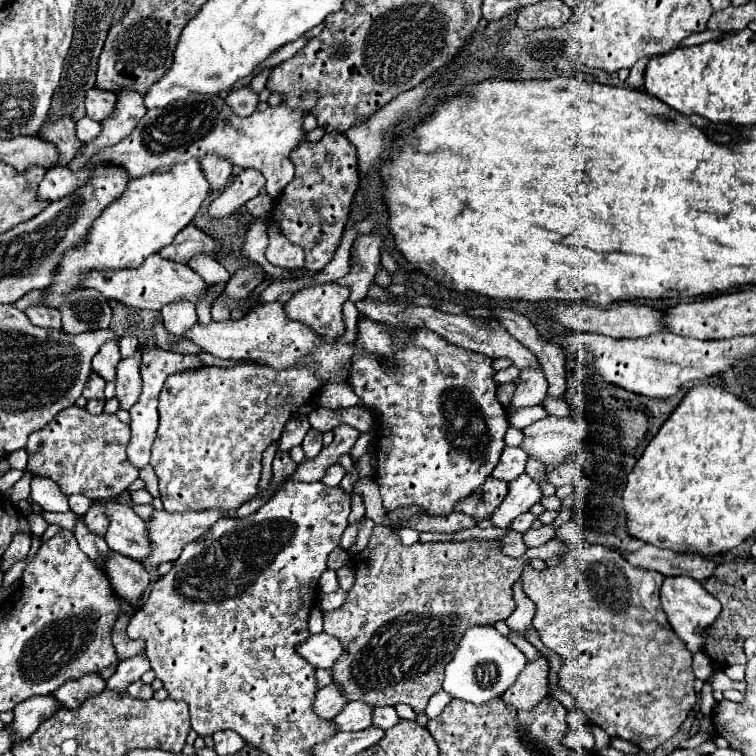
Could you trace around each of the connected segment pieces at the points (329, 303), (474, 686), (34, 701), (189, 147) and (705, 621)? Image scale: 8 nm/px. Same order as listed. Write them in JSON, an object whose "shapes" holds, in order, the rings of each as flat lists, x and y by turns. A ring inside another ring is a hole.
{"shapes":[[[310,285,292,295,286,303,286,317,292,321,302,321,316,335,326,339,336,339,344,333,342,305,350,291,342,285]],[[474,625,462,635,452,661,446,665,446,677,442,689,454,699,462,699,474,705,482,705,498,695,502,695,524,669,524,653,508,641,494,625]],[[32,697,30,701,22,701,18,709,14,709,14,721,8,725,8,729,14,735,14,745,22,743,32,737,32,733,38,729,42,719,46,721,58,711,58,701,54,703,50,697]],[[304,93,298,107,288,107,280,103,278,107,268,107,256,111,248,117,238,117,222,97,214,95,196,95,186,101,174,101,166,109,148,111,126,139,110,149,102,149,94,161,110,161,128,169,130,177,142,177,160,167,170,167,176,161,186,161,190,157,202,159,206,153,218,153,230,163,240,167,258,169,266,177,265,189,272,198,277,198,284,187,294,177,294,165,290,153,306,141,304,117,318,103,318,93]],[[664,577,660,599,662,599,662,609,668,615,672,629,686,643,686,647,692,653,702,651,702,631,720,615,722,605,702,587,700,581,692,577]]]}

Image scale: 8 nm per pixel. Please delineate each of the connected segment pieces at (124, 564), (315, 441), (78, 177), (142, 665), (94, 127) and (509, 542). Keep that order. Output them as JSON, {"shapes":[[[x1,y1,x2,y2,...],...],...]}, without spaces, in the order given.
{"shapes":[[[114,553,114,557,106,559,104,569,106,569,106,575,108,575,114,591,128,603,140,607,142,593,150,583,148,571,142,569,142,565,138,565,138,561,118,555,118,553]],[[308,431,304,441,302,441,302,449,304,449,304,455,308,459,314,459,320,451,322,451,322,433,320,431]],[[54,167,54,169,46,171,38,193,46,201,58,201,58,199,70,195,74,189,78,189,78,185,82,185,82,181,86,181,86,173,82,173,82,171,72,173,68,167]],[[144,655,124,659,124,661,118,663,116,673,106,681,106,689,108,691,118,691,120,695,124,695,128,685,138,681,142,677,142,673,146,673,148,669,150,669,150,663]],[[82,117,76,121,76,137,86,143,86,141,92,141,96,135,100,133,100,123,90,119,90,117]],[[510,531,504,539,502,539,502,543,504,543,504,547,502,547,502,551,506,553,506,555,510,555,510,557,522,557,524,553,526,553,526,543,518,537,518,533,516,531]]]}

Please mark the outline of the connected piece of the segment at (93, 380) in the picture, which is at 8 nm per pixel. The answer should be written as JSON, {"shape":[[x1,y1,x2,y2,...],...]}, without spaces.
{"shape":[[92,373,92,377,90,377,90,385,86,385,86,393,84,393,84,397,86,399,100,399,100,401,104,401,106,397,104,397,104,381,102,381,102,377,98,377,96,373]]}

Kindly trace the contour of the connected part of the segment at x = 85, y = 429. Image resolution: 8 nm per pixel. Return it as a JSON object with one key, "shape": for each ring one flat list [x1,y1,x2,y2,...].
{"shape":[[72,405,50,421,44,429,28,437,28,473,34,477,48,477,58,483,64,495,80,493,90,499,116,497,138,479,138,469,126,459,126,445,130,441,130,427,116,415,90,415,86,409]]}

